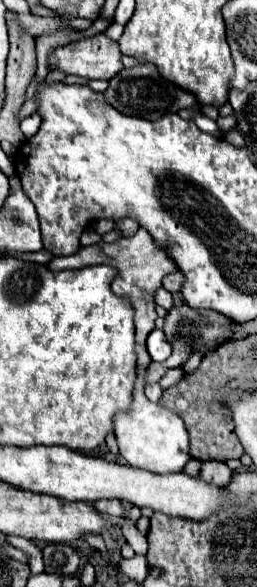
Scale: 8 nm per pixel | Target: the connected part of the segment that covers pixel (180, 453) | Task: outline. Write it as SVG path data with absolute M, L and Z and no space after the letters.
M139 368L137 374L139 376L137 376L135 392L133 392L133 406L129 412L119 412L115 416L115 424L113 424L119 452L127 460L127 464L135 466L135 468L143 468L143 470L149 470L155 474L181 472L185 468L185 464L191 460L187 428L175 412L163 408L161 404L153 404L145 398L145 394L143 394L145 370Z

